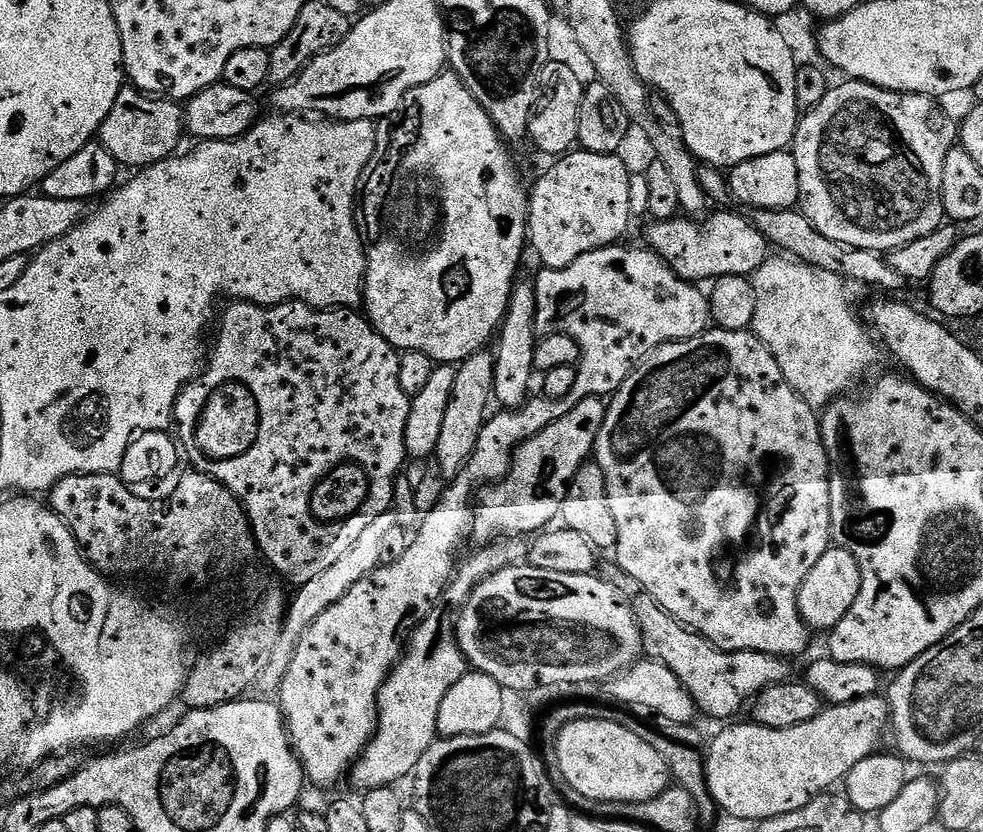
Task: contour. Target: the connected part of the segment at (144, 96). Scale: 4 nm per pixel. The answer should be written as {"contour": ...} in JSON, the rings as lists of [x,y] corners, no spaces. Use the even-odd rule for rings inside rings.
{"contour":[[[125,86],[120,89],[110,114],[106,114],[98,140],[110,150],[117,165],[124,167],[125,164],[131,170],[139,170],[169,159],[179,149],[176,147],[180,144],[180,135],[183,137],[185,132],[184,114],[177,101],[150,96],[139,88]]]}

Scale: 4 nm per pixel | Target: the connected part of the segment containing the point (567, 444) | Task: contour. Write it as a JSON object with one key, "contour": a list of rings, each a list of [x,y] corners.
{"contour":[[[603,399],[578,402],[566,418],[558,418],[558,422],[546,426],[546,430],[517,449],[512,468],[503,480],[480,489],[474,501],[476,517],[472,523],[471,539],[483,546],[501,539],[505,534],[536,534],[547,529],[553,523],[551,520],[559,517],[569,482],[593,455],[605,411]]]}

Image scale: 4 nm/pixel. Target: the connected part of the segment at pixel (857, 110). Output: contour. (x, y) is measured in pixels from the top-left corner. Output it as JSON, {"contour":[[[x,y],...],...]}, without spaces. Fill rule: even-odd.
{"contour":[[[845,79],[844,84],[829,87],[826,98],[814,106],[814,110],[803,113],[796,125],[796,139],[790,145],[792,157],[798,162],[798,186],[800,187],[800,203],[804,217],[826,238],[834,238],[834,242],[846,242],[846,246],[858,246],[866,250],[883,252],[893,248],[901,248],[918,238],[932,236],[945,223],[944,203],[942,202],[942,170],[946,166],[946,154],[958,140],[958,124],[951,120],[937,101],[931,96],[919,96],[913,92],[891,92],[873,84],[863,84],[860,80]]]}

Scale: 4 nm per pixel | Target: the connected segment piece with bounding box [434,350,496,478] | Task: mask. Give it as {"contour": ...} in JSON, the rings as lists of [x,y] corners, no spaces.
{"contour":[[[485,350],[475,352],[459,361],[454,378],[454,394],[450,398],[450,406],[446,406],[446,419],[442,422],[442,434],[438,437],[438,446],[434,453],[434,461],[440,467],[445,478],[457,476],[462,466],[474,454],[474,446],[478,442],[478,434],[484,428],[484,422],[490,415],[488,400],[493,399],[495,355]]]}

